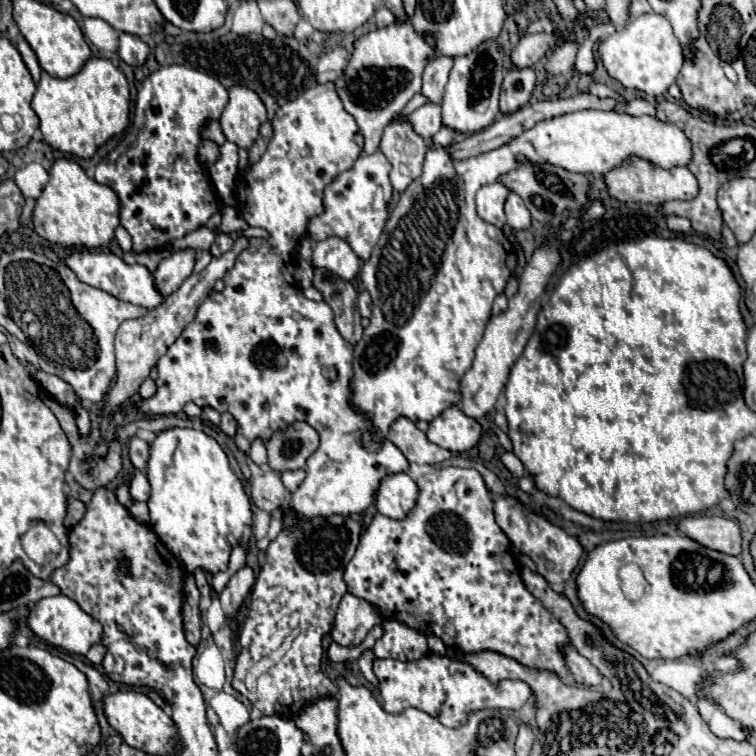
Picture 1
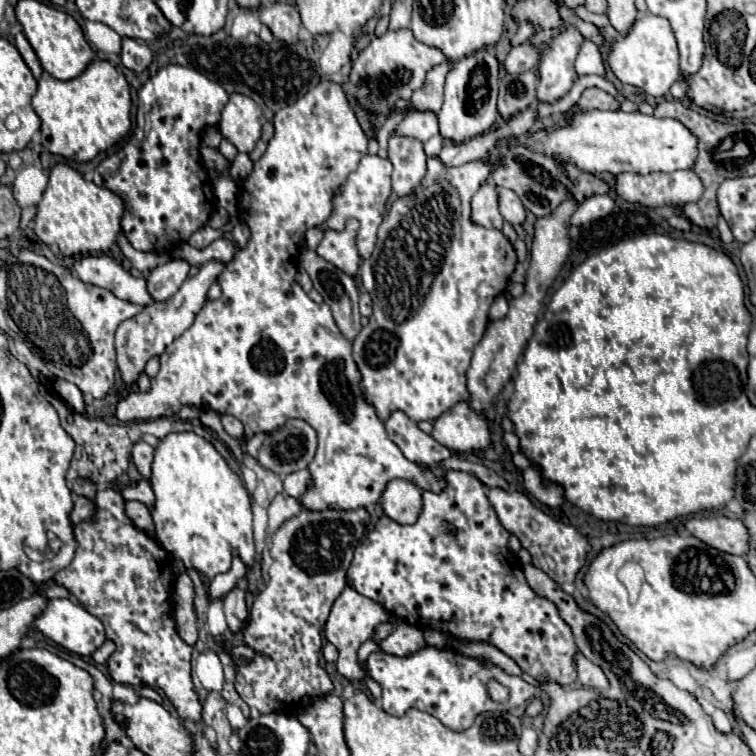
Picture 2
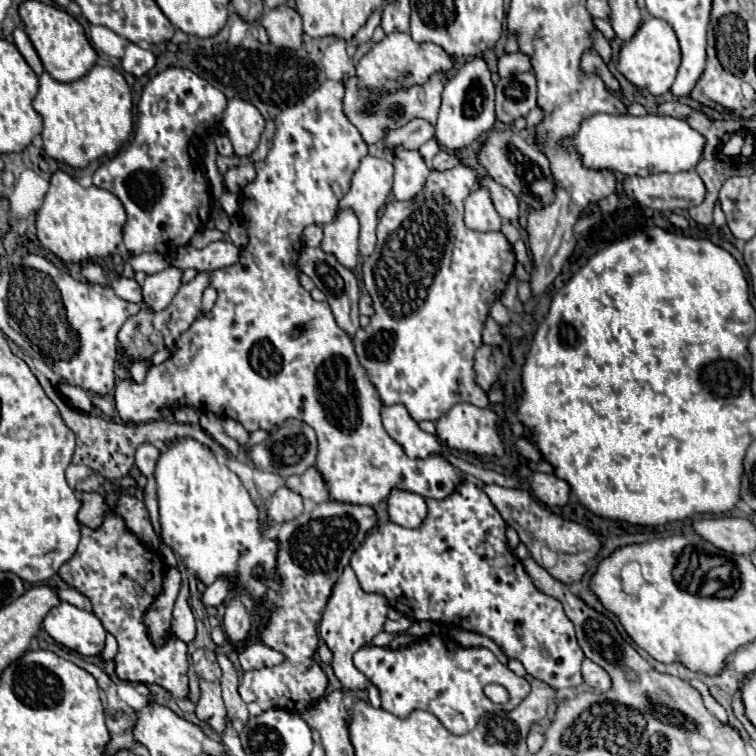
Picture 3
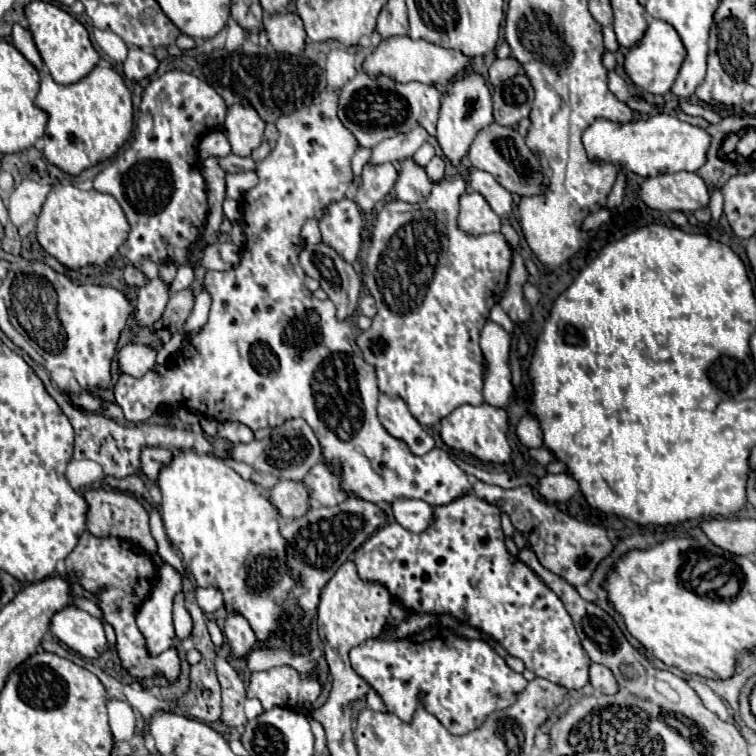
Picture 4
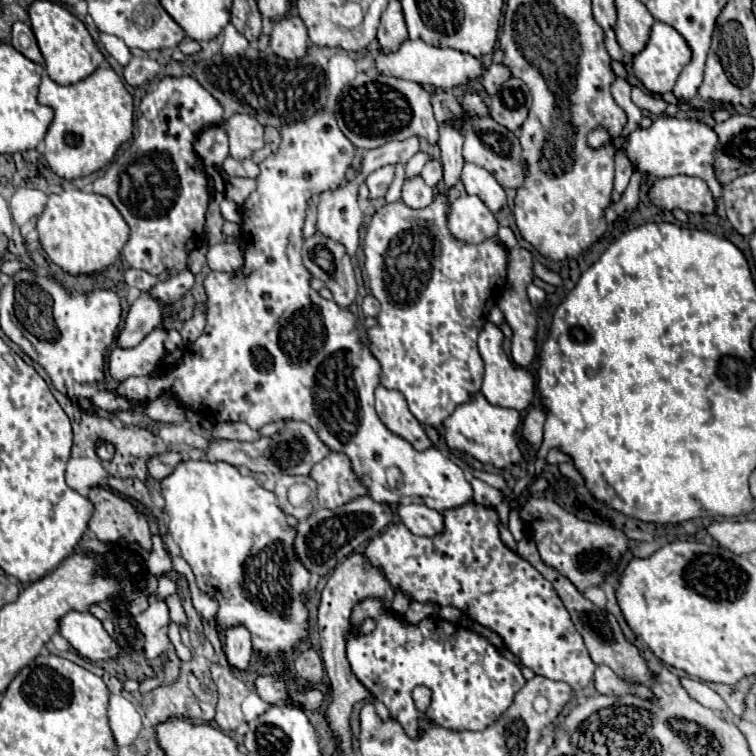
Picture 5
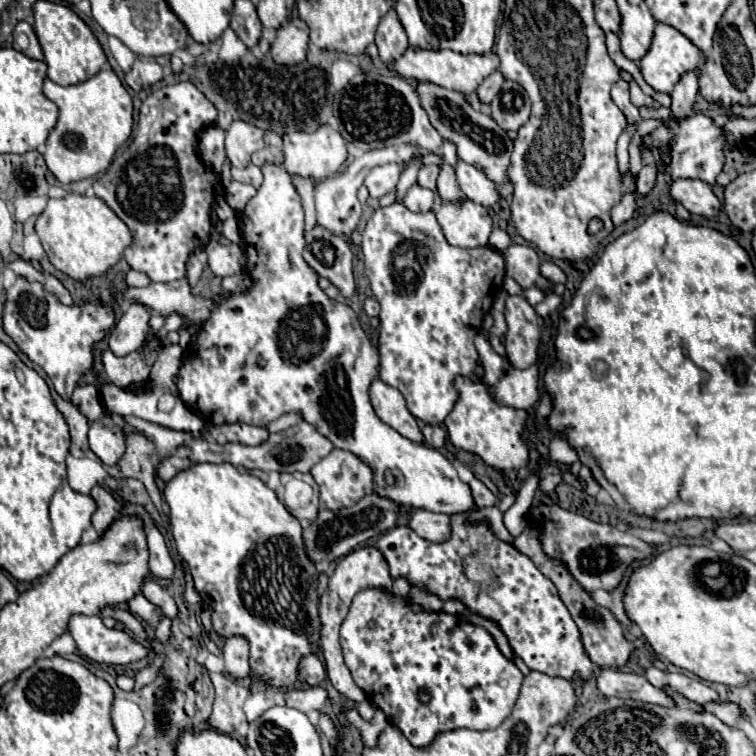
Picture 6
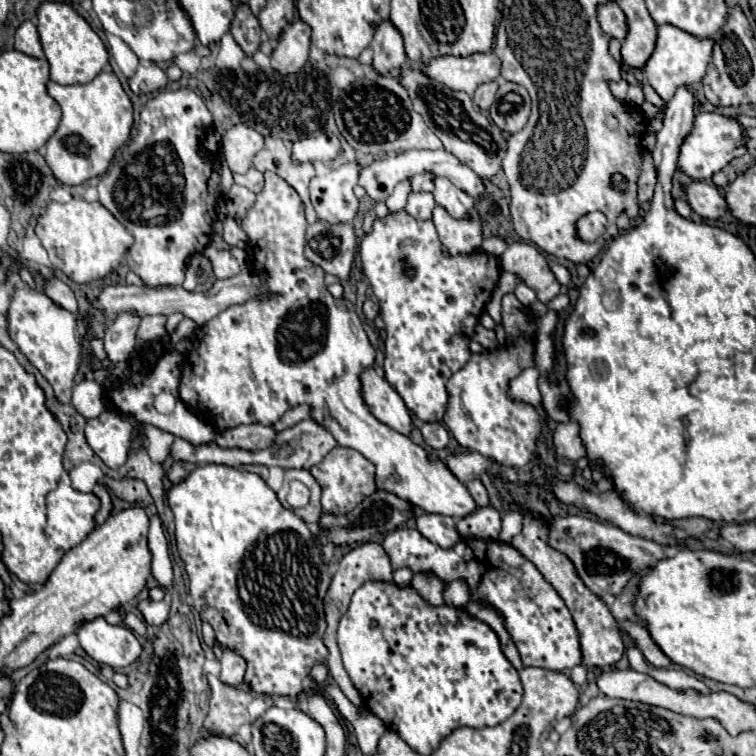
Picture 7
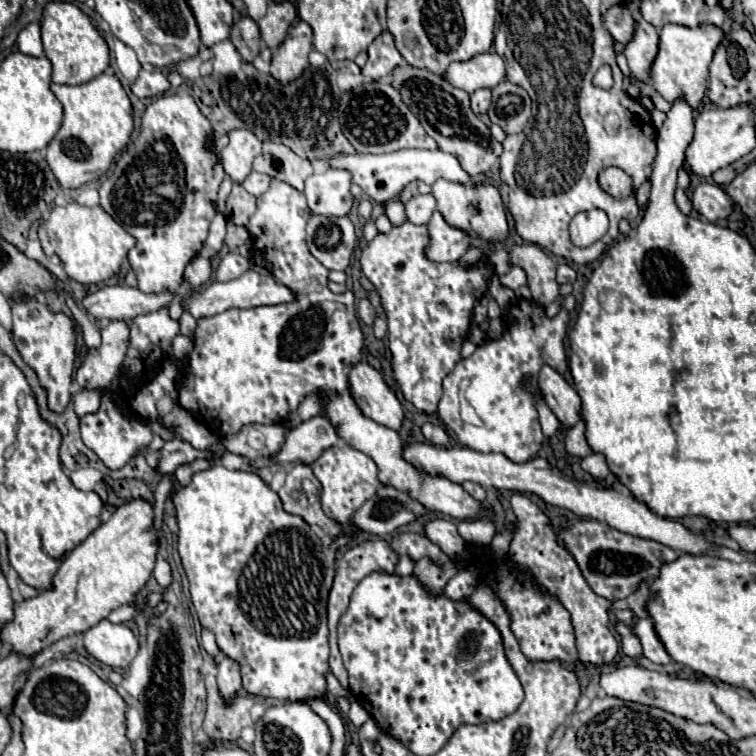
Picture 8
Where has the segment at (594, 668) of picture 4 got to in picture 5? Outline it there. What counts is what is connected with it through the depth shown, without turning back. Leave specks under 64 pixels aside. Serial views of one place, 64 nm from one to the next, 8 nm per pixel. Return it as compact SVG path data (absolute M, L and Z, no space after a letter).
M596 666L596 672L594 672L594 686L600 694L606 694L606 696L626 696L626 694L636 694L636 696L642 696L642 698L650 698L650 690L646 690L644 686L638 686L638 684L628 684L624 682L622 678L618 678L608 666Z

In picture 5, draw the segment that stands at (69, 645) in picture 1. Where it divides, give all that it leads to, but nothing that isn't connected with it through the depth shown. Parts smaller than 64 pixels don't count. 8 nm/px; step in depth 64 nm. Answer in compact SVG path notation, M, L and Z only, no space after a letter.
M70 610L58 622L58 634L68 640L68 644L84 658L108 660L118 654L118 644L110 638L98 618L90 612Z

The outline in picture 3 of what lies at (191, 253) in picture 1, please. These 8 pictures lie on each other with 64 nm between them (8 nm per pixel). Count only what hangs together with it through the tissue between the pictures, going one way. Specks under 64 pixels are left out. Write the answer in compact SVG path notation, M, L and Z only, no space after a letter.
M168 266L152 276L146 276L146 280L142 284L144 304L148 304L156 312L164 310L172 302L172 296L182 286L182 280L180 280L182 272L184 272L182 268Z

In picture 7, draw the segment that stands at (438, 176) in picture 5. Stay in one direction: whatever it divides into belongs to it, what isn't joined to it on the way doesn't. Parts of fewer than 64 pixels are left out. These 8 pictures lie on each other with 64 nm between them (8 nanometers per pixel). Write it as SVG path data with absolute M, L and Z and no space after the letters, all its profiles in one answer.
M422 172L422 174L416 174L412 178L412 190L432 192L432 188L434 188L434 176L430 172Z

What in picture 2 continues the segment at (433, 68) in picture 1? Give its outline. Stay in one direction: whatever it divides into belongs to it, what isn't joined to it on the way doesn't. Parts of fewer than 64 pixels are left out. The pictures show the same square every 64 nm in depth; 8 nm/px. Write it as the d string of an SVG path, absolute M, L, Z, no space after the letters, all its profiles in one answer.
M448 60L444 64L440 64L438 70L434 70L434 76L426 76L424 86L420 90L416 90L408 102L400 102L398 108L406 108L406 106L412 106L414 104L416 110L438 112L440 106L442 106L444 80L446 80L446 74L450 72L450 66L452 64Z

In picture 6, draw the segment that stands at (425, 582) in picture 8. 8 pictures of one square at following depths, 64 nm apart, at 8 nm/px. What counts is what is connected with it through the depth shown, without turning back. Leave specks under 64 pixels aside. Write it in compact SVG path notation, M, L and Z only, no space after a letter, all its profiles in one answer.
M410 588L410 604L422 606L426 612L440 612L442 610L442 600L438 596L432 596L428 592L422 592L418 588Z

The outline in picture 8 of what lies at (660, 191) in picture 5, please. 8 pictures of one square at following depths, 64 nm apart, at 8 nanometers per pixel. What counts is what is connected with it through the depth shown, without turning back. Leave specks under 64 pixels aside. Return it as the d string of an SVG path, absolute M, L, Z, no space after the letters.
M700 182L694 188L692 206L700 216L704 216L710 222L724 220L734 208L730 196L718 184L708 184L708 182Z

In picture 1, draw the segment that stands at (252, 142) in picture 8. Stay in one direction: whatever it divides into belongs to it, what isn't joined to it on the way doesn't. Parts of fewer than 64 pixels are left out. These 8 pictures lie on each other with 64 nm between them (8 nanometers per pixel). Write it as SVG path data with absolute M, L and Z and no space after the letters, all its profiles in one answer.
M232 86L230 102L220 116L224 136L240 148L250 148L262 122L266 122L266 108L260 96L246 86Z

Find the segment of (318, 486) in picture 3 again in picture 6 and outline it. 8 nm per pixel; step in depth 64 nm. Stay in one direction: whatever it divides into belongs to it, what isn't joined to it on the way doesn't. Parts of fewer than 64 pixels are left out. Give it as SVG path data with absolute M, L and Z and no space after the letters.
M334 448L322 462L318 462L310 474L314 476L316 484L320 486L320 502L322 508L328 510L338 510L338 508L346 508L356 504L362 496L366 496L368 492L372 494L372 470L354 454L346 452L346 450L338 450Z

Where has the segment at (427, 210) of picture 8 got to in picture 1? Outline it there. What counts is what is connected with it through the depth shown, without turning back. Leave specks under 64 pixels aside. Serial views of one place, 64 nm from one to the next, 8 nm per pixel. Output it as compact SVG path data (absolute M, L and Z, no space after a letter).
M400 116L384 128L380 152L392 164L390 182L394 190L404 192L406 186L422 172L426 142L422 136L416 136L412 128L408 128L408 116Z

